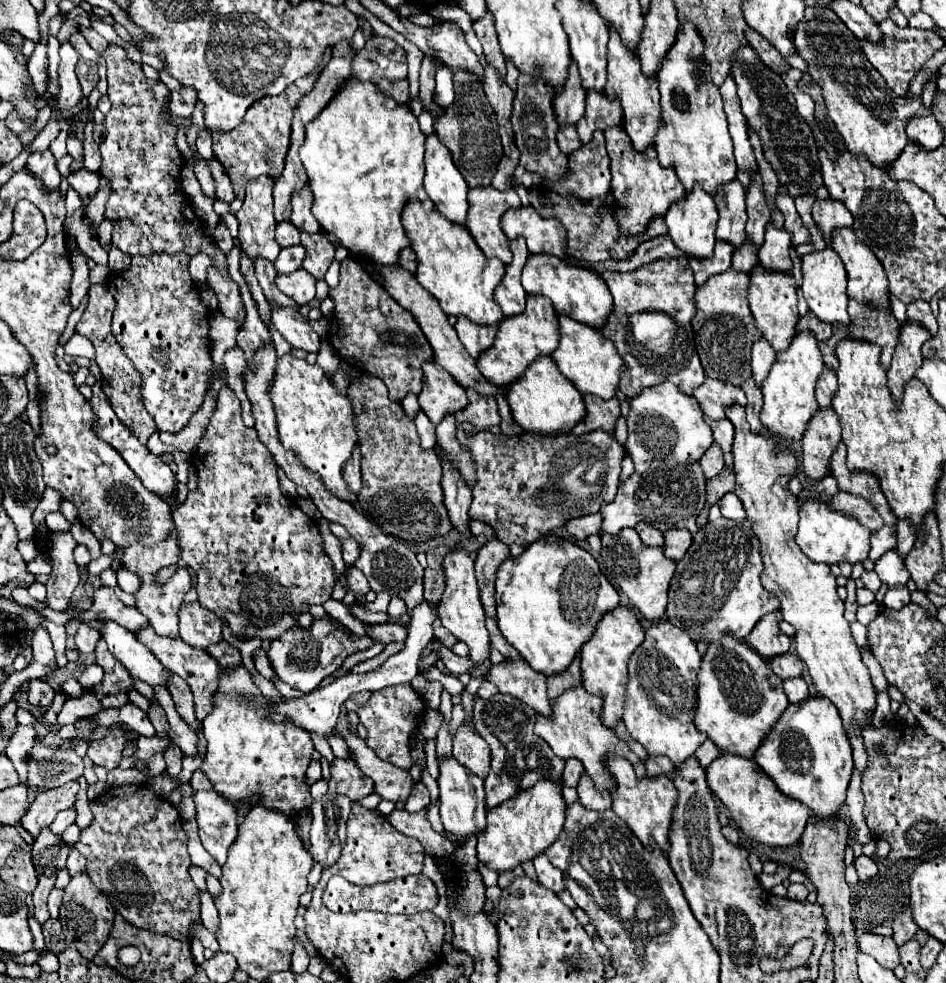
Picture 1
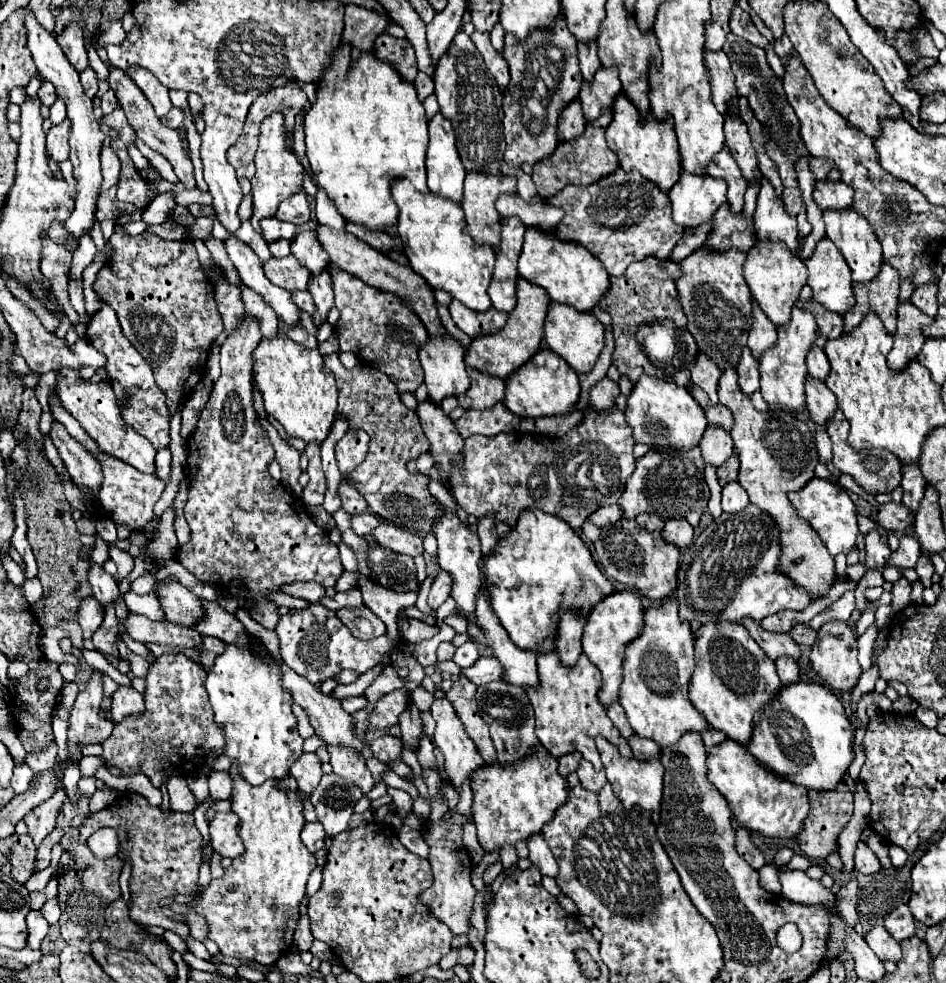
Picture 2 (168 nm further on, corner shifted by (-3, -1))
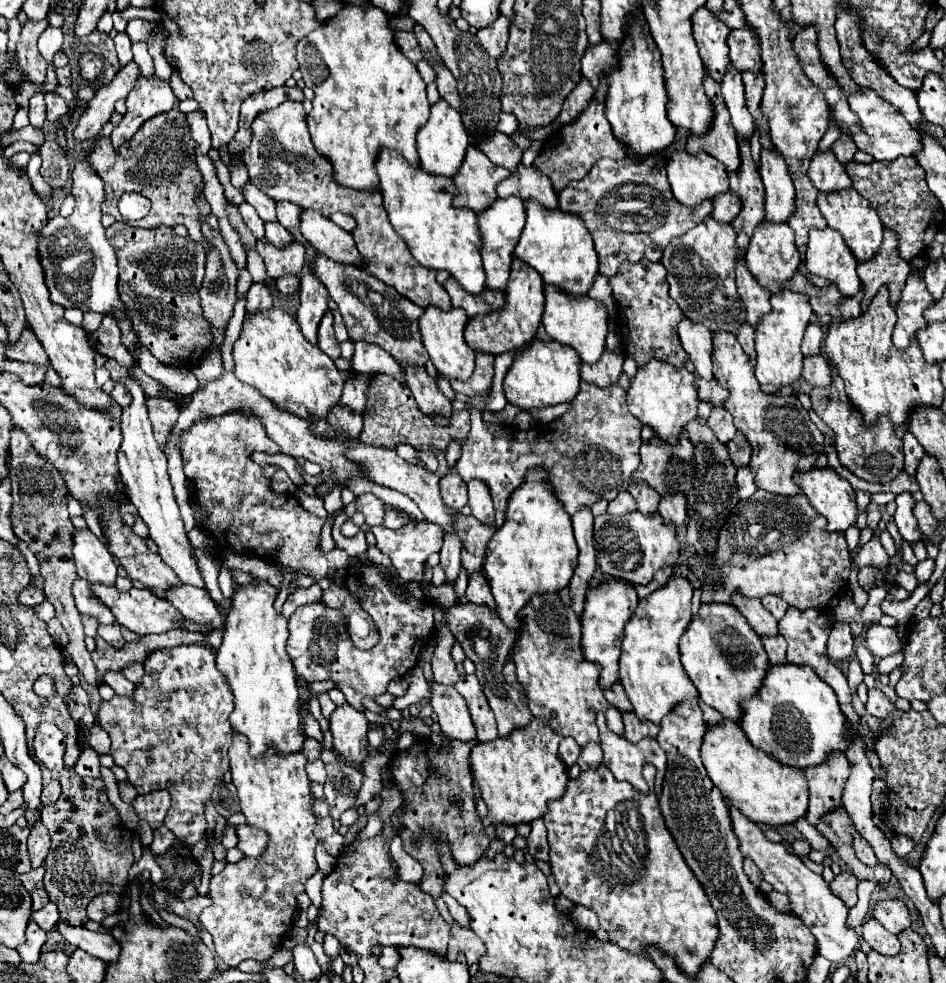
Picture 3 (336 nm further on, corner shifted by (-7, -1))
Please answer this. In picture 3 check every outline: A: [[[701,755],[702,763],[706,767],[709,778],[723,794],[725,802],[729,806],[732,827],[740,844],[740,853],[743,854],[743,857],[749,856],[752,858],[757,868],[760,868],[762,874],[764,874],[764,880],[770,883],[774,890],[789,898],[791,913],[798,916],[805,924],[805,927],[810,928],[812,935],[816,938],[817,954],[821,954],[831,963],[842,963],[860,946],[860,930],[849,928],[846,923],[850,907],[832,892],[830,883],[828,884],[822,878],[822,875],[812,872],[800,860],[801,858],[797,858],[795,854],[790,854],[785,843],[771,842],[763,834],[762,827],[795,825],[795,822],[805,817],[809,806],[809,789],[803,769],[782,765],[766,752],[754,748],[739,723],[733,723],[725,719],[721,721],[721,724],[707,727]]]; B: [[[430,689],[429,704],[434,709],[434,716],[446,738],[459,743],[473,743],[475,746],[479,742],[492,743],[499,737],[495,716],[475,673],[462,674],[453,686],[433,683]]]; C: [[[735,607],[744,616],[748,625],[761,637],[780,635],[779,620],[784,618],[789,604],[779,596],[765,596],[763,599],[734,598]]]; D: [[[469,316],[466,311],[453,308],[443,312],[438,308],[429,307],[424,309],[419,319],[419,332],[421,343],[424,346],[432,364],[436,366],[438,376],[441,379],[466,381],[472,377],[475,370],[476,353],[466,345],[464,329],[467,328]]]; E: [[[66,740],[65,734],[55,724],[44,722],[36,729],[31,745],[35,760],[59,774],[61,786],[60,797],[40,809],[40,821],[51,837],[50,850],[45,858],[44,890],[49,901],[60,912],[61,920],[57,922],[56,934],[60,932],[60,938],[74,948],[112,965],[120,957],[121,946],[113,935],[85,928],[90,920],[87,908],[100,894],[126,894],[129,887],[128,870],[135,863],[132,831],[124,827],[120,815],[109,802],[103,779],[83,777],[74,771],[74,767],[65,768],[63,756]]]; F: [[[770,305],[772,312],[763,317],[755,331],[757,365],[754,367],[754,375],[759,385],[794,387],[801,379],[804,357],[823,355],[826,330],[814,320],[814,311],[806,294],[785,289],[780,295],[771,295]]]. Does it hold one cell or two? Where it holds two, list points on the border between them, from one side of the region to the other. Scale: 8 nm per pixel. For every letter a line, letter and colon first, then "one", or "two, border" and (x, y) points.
A: two, border (725, 799), (750, 820), (762, 826)
B: two, border (454, 685), (453, 688), (465, 702), (479, 741)
C: two, border (761, 599), (761, 604), (778, 620)
D: one
E: two, border (61, 920), (72, 926), (84, 927)
F: two, border (813, 319), (805, 327), (800, 345), (801, 353), (805, 356)

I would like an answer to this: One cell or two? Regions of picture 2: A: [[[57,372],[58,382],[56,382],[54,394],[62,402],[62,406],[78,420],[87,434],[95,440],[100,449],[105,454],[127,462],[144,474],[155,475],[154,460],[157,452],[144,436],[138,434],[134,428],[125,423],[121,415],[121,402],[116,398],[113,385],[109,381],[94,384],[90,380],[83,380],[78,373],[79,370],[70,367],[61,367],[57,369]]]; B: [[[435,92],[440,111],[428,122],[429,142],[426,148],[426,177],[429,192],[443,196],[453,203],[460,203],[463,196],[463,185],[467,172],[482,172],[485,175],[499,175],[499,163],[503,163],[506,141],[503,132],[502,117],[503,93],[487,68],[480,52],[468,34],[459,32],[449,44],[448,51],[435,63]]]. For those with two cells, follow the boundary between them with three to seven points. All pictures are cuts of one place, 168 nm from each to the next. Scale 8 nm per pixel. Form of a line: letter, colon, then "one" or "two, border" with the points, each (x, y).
A: one
B: two, border (439, 112), (452, 126), (456, 150), (459, 153), (463, 167), (467, 171)

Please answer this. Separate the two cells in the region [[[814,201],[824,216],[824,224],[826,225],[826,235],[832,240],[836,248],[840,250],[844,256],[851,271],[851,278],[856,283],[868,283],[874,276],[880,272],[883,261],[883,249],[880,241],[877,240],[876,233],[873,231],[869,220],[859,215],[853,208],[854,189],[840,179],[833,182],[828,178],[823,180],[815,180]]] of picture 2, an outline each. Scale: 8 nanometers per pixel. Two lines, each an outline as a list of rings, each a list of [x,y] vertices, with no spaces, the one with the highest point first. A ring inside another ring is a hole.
[[[828,178],[815,180],[814,201],[822,211],[837,210],[853,207],[854,189],[840,179],[833,182]]]
[[[853,207],[844,208],[843,211],[827,210],[822,211],[824,224],[826,225],[826,235],[832,240],[836,248],[844,256],[851,271],[851,278],[856,283],[868,283],[880,272],[883,261],[883,249],[880,241],[877,240],[869,220],[859,215]]]

